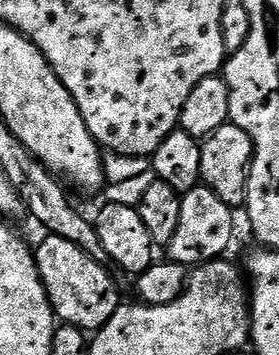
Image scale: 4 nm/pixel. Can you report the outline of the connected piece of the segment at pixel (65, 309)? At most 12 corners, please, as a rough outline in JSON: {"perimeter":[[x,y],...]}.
{"perimeter":[[47,234],[34,247],[64,326],[97,332],[117,313],[104,263]]}

